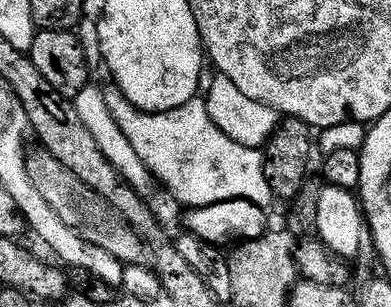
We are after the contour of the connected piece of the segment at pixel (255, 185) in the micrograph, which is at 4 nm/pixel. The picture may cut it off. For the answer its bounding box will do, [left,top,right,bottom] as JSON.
[114,97,274,208]

